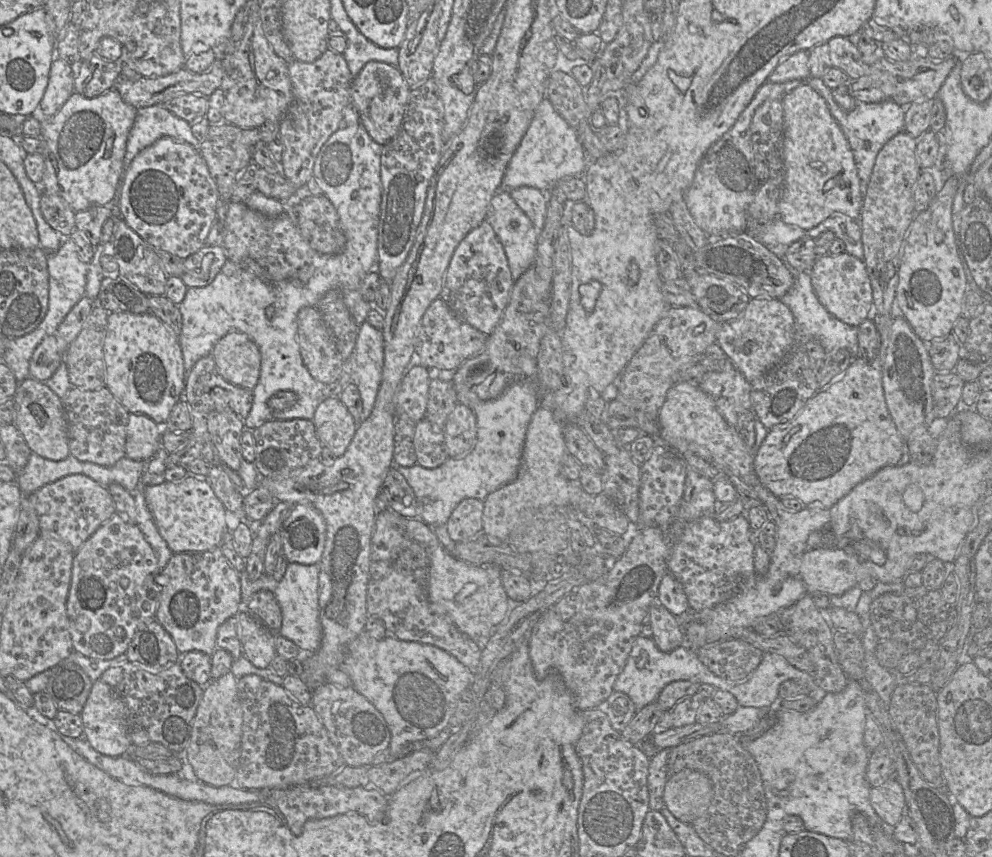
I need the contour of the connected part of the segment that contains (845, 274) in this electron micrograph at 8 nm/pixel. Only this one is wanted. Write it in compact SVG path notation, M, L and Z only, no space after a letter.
M846 251L837 256L827 254L816 259L809 273L820 303L842 322L858 327L873 311L872 286L863 260Z

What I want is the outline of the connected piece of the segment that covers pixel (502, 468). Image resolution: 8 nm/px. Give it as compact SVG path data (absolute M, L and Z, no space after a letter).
M519 378L494 399L471 400L461 394L457 400L471 408L476 416L477 435L472 449L461 457L448 457L442 465L433 469L419 464L412 467L396 466L415 494L417 519L432 528L446 525L453 510L463 499L484 501L490 493L516 479L527 427L540 403L540 393L537 378Z

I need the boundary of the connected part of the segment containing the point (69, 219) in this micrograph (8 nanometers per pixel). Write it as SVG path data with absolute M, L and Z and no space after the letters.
M41 188L40 209L46 222L62 237L68 237L76 228L75 213L68 203L59 195L43 192Z

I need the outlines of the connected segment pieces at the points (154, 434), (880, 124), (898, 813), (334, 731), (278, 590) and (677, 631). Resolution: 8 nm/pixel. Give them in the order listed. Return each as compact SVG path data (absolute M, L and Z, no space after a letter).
M130 413L126 427L126 456L149 461L162 447L162 427L144 414Z
M822 78L799 79L817 91L826 101L830 112L841 127L854 155L861 192L864 196L876 163L876 158L883 146L905 129L905 109L892 100L879 103L857 103L851 112L843 110L835 101L833 91L828 88Z
M895 777L871 788L870 802L881 822L888 828L896 826L906 808L904 791Z
M326 682L311 692L311 706L346 766L370 765L379 752L388 750L391 733L387 722L378 709L353 687L343 688Z
M288 563L285 574L280 581L276 581L273 576L265 573L258 580L251 581L245 570L239 573L242 605L247 604L249 597L259 590L271 591L275 595L282 613L282 624L277 634L294 642L302 653L315 653L319 649L322 640L319 609L319 572L319 563L313 565Z
M655 603L649 609L647 620L652 625L652 639L662 652L671 652L684 645L683 623L681 619L659 603Z

